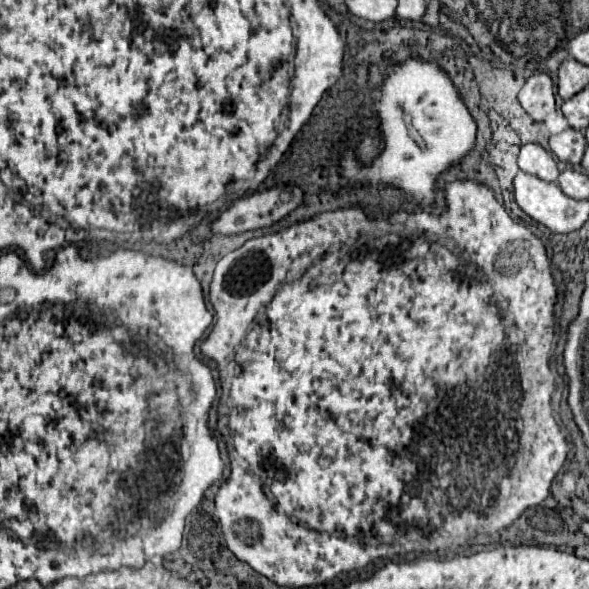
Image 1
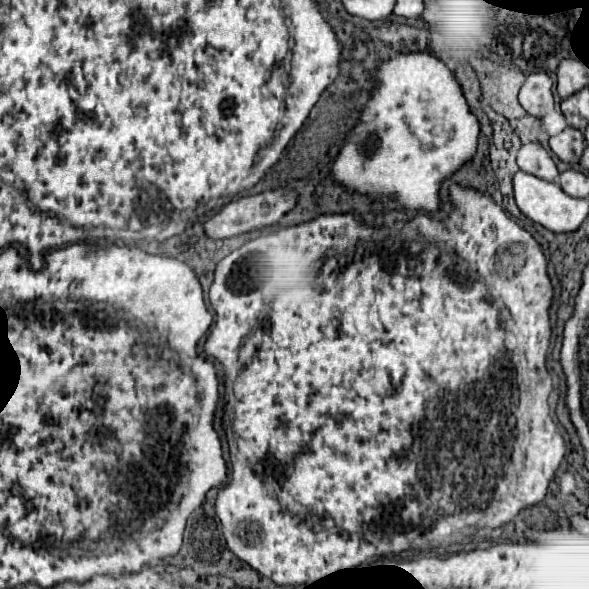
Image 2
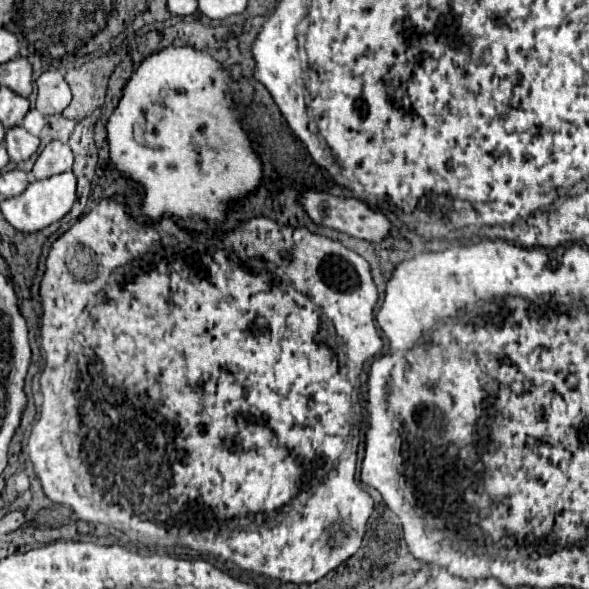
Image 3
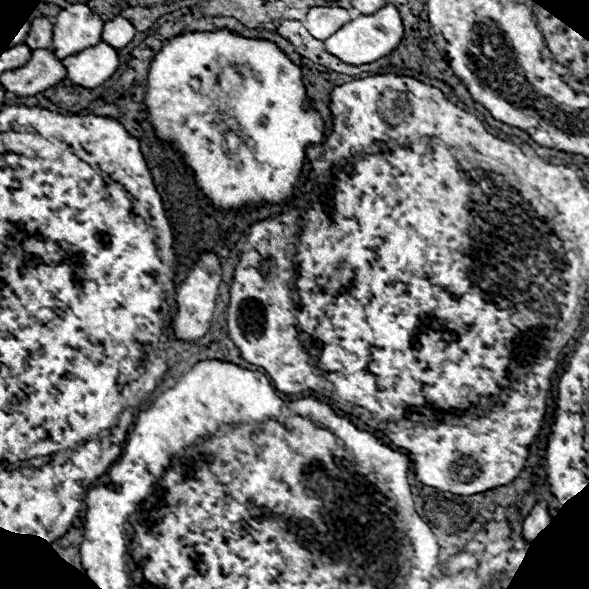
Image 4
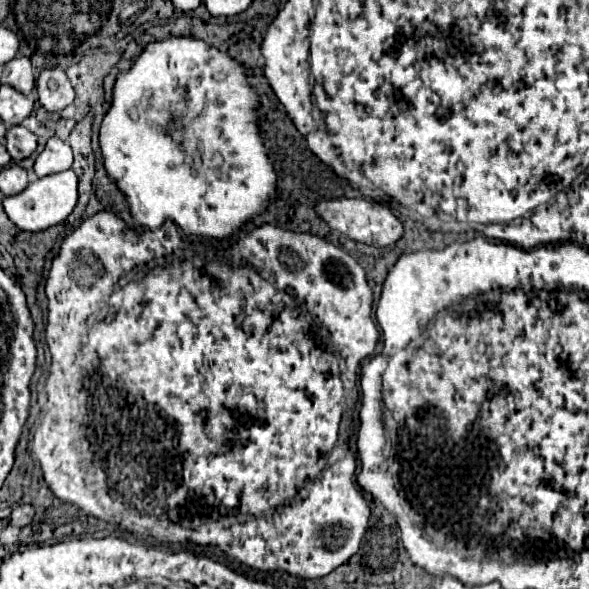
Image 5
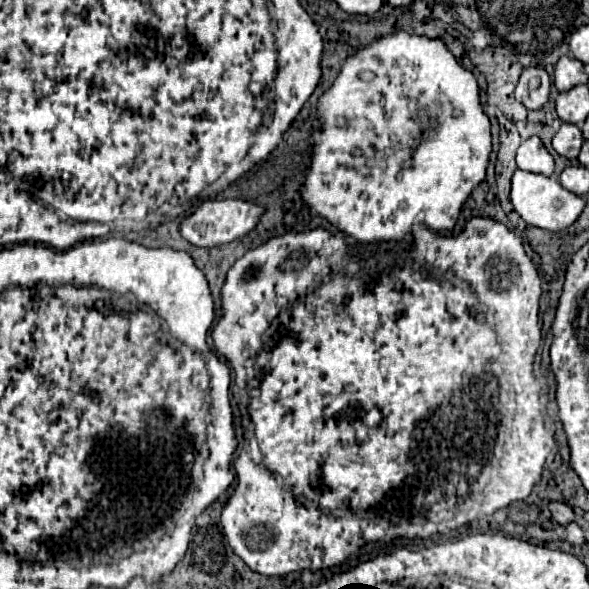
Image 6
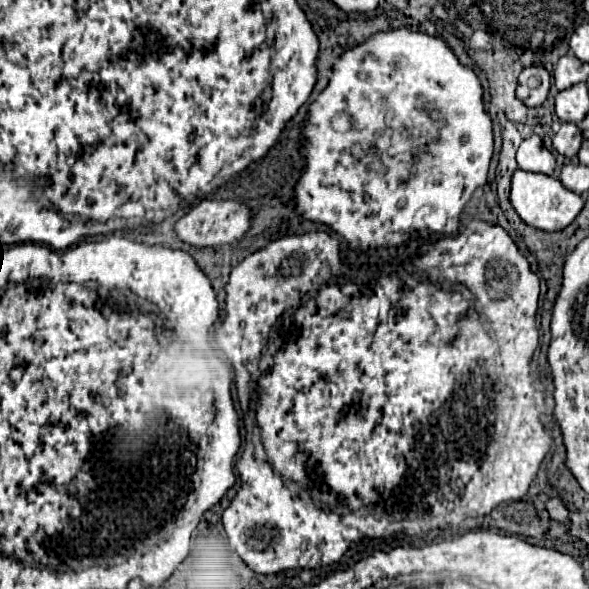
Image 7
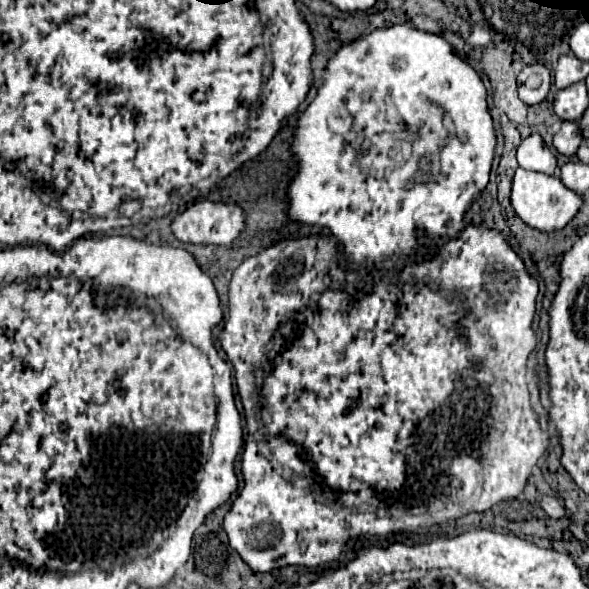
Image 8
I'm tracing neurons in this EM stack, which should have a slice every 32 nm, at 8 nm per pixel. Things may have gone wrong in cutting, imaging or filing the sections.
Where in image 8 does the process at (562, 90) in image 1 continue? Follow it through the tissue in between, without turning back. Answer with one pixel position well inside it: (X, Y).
(570, 69)

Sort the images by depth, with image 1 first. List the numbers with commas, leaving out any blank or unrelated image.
1, 2, 3, 4, 5, 6, 7, 8

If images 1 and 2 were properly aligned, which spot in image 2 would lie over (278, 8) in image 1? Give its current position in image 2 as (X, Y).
(278, 8)

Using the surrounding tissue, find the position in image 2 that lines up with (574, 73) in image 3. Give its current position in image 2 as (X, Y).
(14, 73)

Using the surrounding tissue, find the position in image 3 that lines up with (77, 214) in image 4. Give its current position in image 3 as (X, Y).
(356, 71)

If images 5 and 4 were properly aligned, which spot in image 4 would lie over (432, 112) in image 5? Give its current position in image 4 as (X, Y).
(66, 300)

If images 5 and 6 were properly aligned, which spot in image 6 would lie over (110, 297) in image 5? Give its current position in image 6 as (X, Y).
(478, 297)

